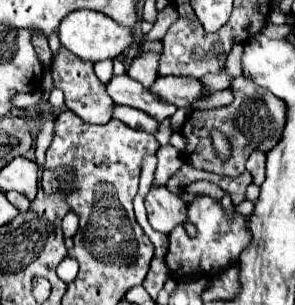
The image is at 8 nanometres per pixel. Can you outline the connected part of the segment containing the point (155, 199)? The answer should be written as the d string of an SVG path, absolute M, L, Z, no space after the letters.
M151 187L145 195L145 209L151 227L163 235L177 225L187 225L187 203L167 187Z

